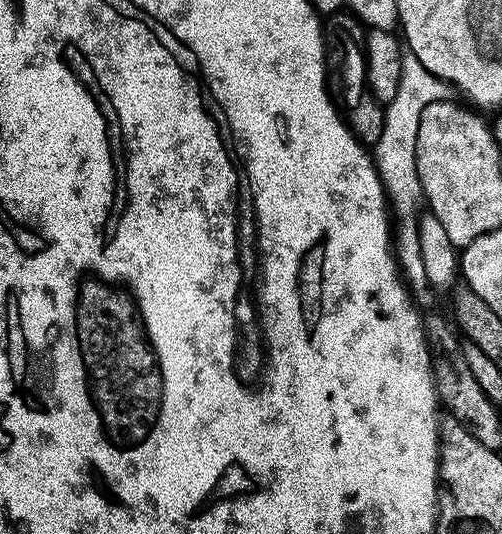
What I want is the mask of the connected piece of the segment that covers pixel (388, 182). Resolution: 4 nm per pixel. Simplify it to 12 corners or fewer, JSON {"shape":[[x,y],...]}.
{"shape":[[402,54],[371,151],[410,296],[431,296],[419,221],[419,117],[450,84]]}

